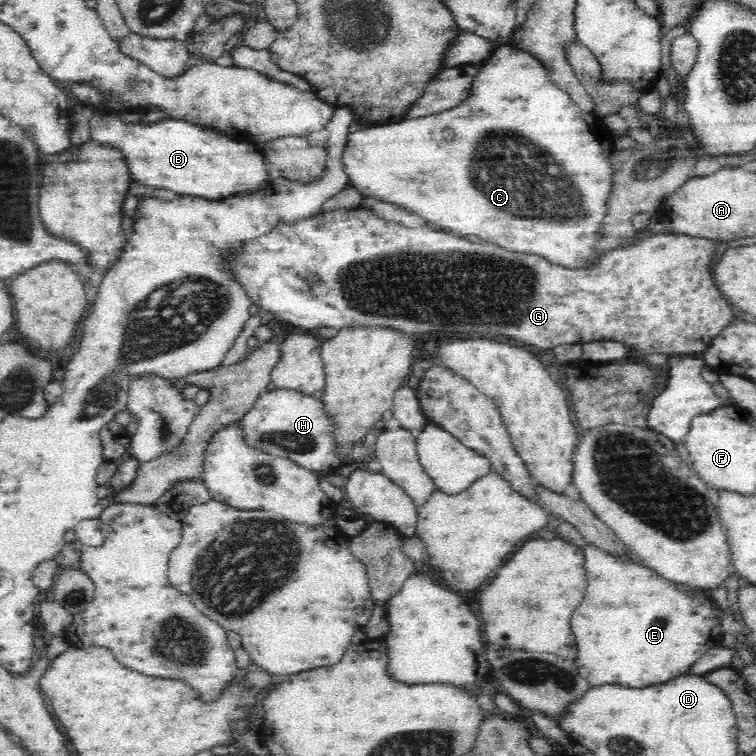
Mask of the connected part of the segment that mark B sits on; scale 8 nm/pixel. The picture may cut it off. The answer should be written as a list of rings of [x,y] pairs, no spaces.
[[[96,107],[94,112],[100,114],[92,117],[92,140],[122,146],[127,154],[131,177],[137,183],[166,188],[176,194],[224,200],[264,188],[274,174],[265,161],[263,151],[252,141],[212,134],[212,130],[200,130],[200,126],[188,126],[188,122],[158,122],[152,126],[140,122],[126,124],[118,115],[106,114]]]

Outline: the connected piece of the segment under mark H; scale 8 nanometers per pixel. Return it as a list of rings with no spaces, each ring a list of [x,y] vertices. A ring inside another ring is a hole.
[[[276,388],[273,391],[262,393],[239,420],[239,429],[241,430],[241,440],[244,441],[244,444],[269,456],[289,458],[289,460],[294,461],[304,469],[334,472],[342,464],[353,462],[351,454],[345,460],[337,458],[337,454],[335,453],[337,450],[333,446],[331,437],[331,420],[325,416],[323,406],[321,406],[321,399],[304,396],[300,392],[295,392],[295,390]]]

